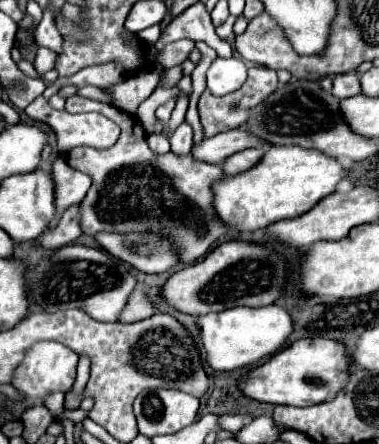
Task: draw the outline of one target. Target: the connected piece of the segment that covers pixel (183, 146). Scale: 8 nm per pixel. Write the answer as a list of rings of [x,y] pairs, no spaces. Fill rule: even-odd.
[[[183,123],[177,127],[177,131],[169,137],[171,141],[171,151],[175,155],[189,155],[191,147],[193,147],[193,131],[189,127],[189,123]]]

